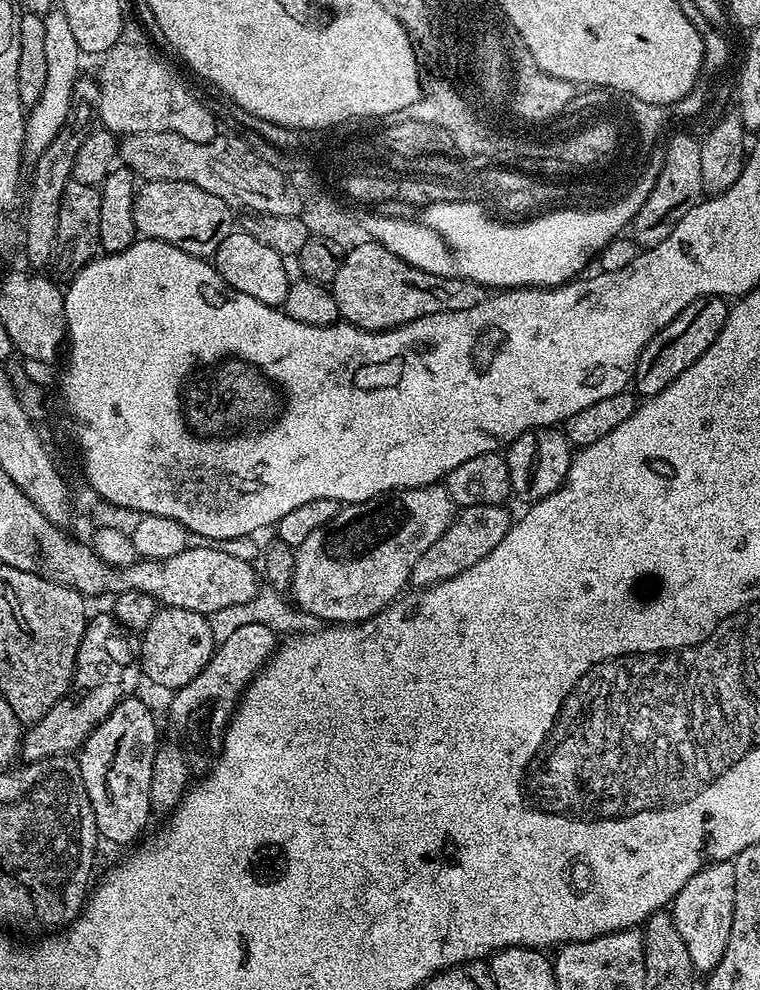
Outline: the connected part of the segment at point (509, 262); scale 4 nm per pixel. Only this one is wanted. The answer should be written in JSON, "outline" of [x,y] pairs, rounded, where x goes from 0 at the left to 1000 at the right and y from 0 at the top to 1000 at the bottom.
{"outline":[[[863,177],[847,179],[837,193],[820,206],[800,211],[800,214],[774,217],[741,215],[707,222],[704,226],[684,226],[664,224],[643,216],[636,206],[612,202],[571,202],[557,207],[555,224],[587,244],[607,280],[638,289],[649,287],[653,293],[674,293],[680,289],[736,289],[762,280],[774,262],[778,259],[780,262],[830,227],[862,183]]]}

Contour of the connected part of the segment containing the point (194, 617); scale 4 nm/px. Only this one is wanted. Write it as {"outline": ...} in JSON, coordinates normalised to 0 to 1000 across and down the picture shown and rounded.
{"outline":[[[216,612],[207,615],[197,628],[187,636],[187,646],[182,648],[182,673],[189,682],[205,693],[229,699],[247,692],[255,684],[274,671],[275,665],[283,659],[284,647],[278,636],[278,627],[263,618],[241,616],[238,613]]]}

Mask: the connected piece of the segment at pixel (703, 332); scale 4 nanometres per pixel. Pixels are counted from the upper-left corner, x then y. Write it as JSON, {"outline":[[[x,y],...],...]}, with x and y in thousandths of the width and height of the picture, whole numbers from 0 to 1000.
{"outline":[[[925,299],[908,305],[908,309],[903,309],[903,313],[892,317],[892,321],[866,333],[866,337],[861,337],[861,341],[855,341],[855,345],[850,345],[850,349],[842,355],[834,377],[836,395],[847,402],[866,398],[876,394],[876,390],[882,390],[882,386],[887,386],[887,382],[892,382],[892,378],[903,374],[903,370],[924,362],[934,345],[945,341],[945,333],[950,333],[955,325],[959,310],[959,304],[951,299]]]}

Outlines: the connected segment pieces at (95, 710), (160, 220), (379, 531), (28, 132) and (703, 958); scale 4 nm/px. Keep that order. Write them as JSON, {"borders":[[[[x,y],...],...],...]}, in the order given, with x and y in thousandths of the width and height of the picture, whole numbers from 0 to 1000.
{"borders":[[[[145,620],[126,622],[114,627],[111,631],[108,648],[103,653],[100,662],[100,677],[95,684],[92,701],[76,708],[70,715],[61,717],[61,721],[49,731],[41,732],[30,740],[29,751],[24,757],[25,763],[37,770],[58,770],[64,766],[84,766],[88,760],[99,761],[111,755],[111,747],[128,731],[139,724],[146,723],[154,711],[164,706],[166,701],[174,701],[179,695],[182,686],[182,675],[176,670],[176,651],[167,646],[164,635],[154,630],[151,623]]],[[[191,182],[179,192],[176,224],[180,235],[197,242],[229,246],[251,259],[283,260],[287,248],[308,233],[305,217],[304,206],[282,196],[271,196],[271,192],[250,184]]],[[[578,488],[562,489],[559,493],[526,493],[470,509],[449,511],[429,531],[418,531],[413,539],[404,540],[400,547],[388,551],[383,605],[387,610],[389,605],[397,617],[417,622],[421,628],[464,630],[484,626],[525,603],[521,601],[530,596],[532,589],[536,591],[541,587],[545,568],[582,543],[601,516],[592,499]]],[[[68,10],[58,16],[61,26],[61,87],[55,87],[55,95],[50,103],[36,110],[32,123],[32,157],[46,160],[71,143],[78,133],[86,132],[84,125],[92,121],[92,114],[97,109],[95,96],[100,82],[108,76],[105,60],[108,54],[97,34],[92,31],[92,22],[87,14],[78,10]]],[[[943,869],[921,877],[882,914],[884,930],[892,935],[892,943],[903,954],[908,972],[917,983],[930,984],[950,968],[955,952],[961,947],[961,935],[966,927],[966,879],[967,872]]]]}

